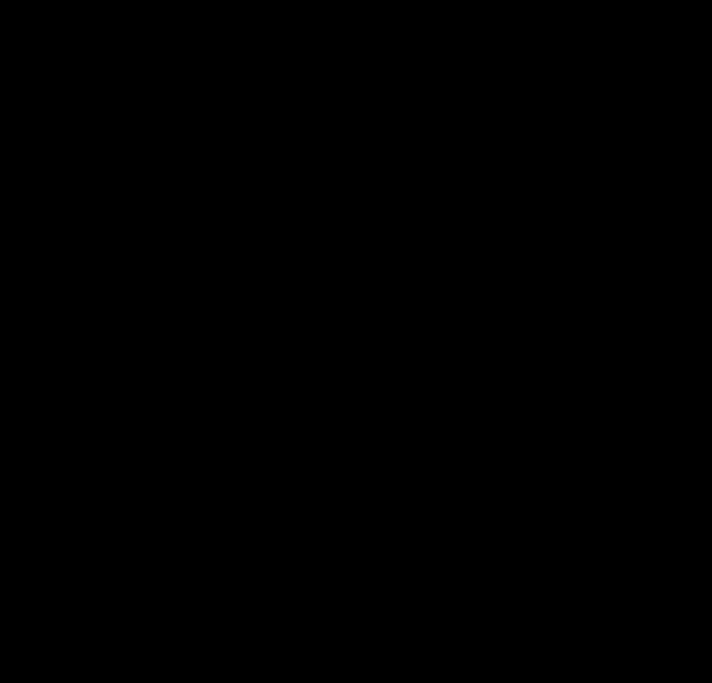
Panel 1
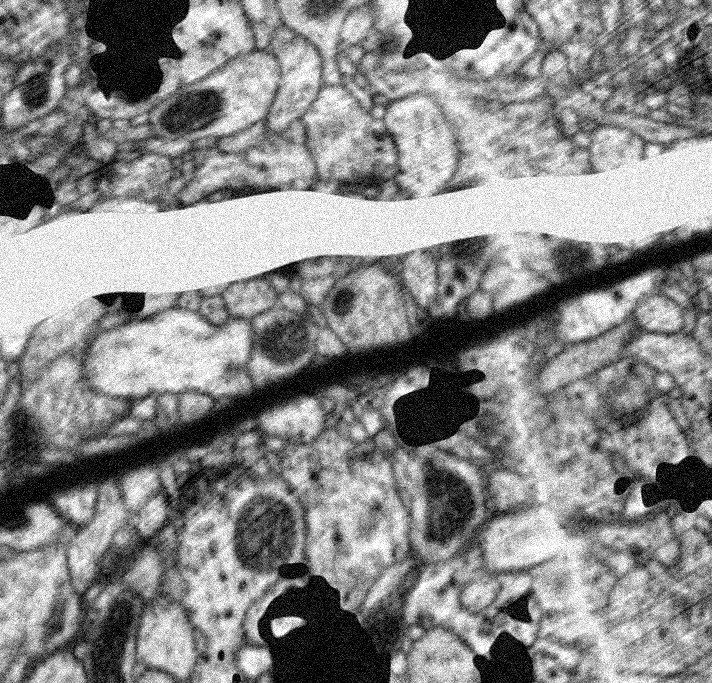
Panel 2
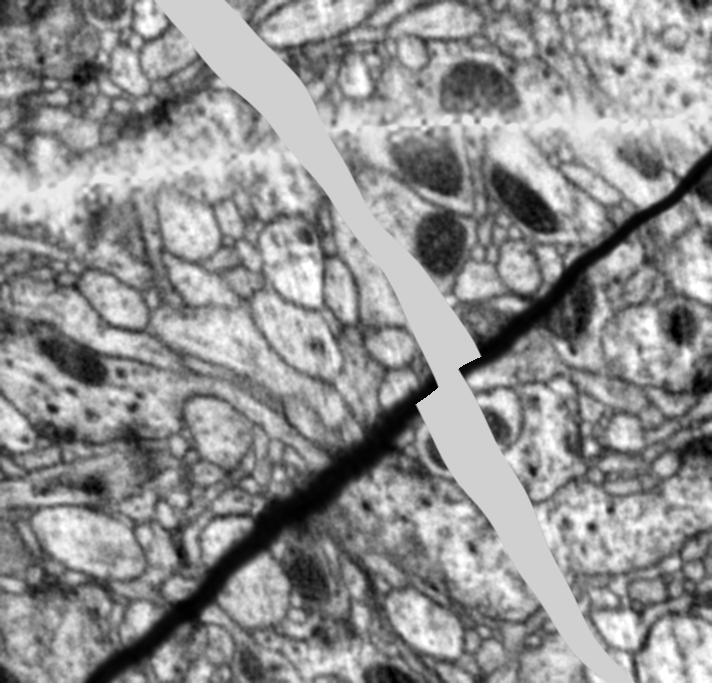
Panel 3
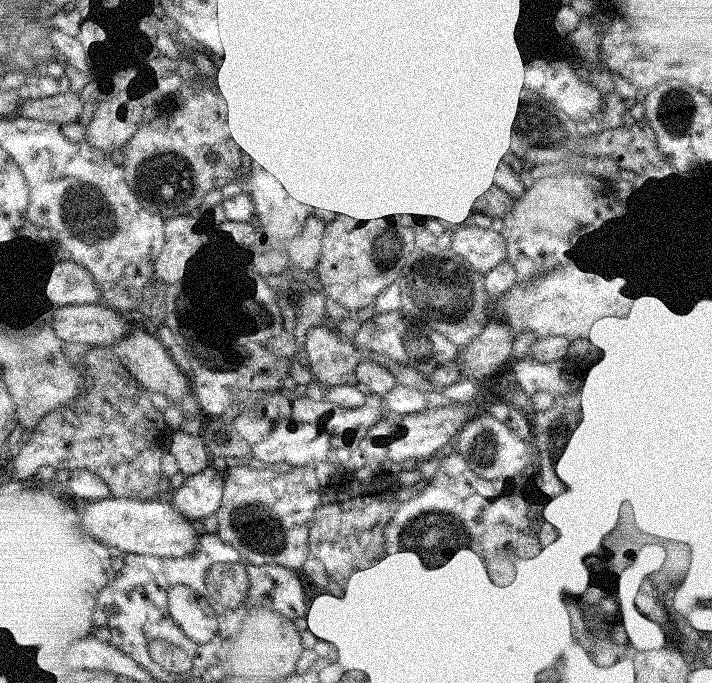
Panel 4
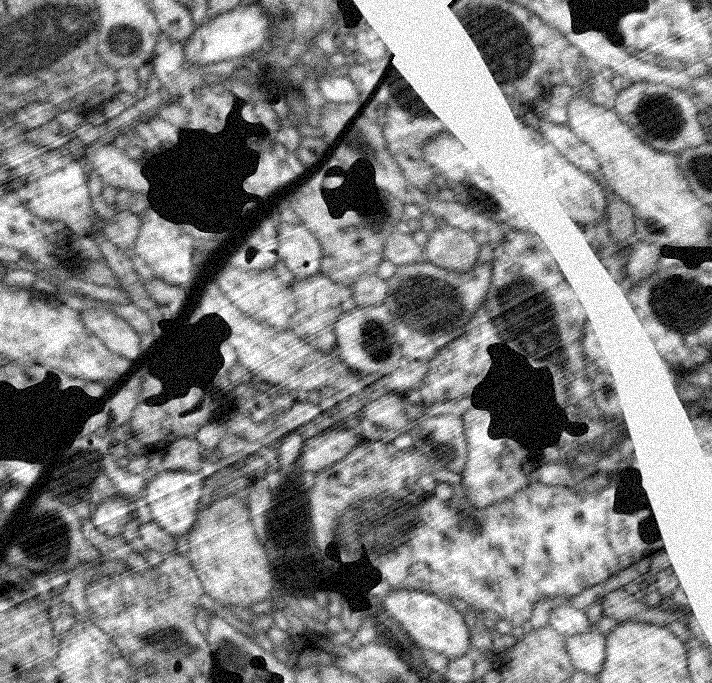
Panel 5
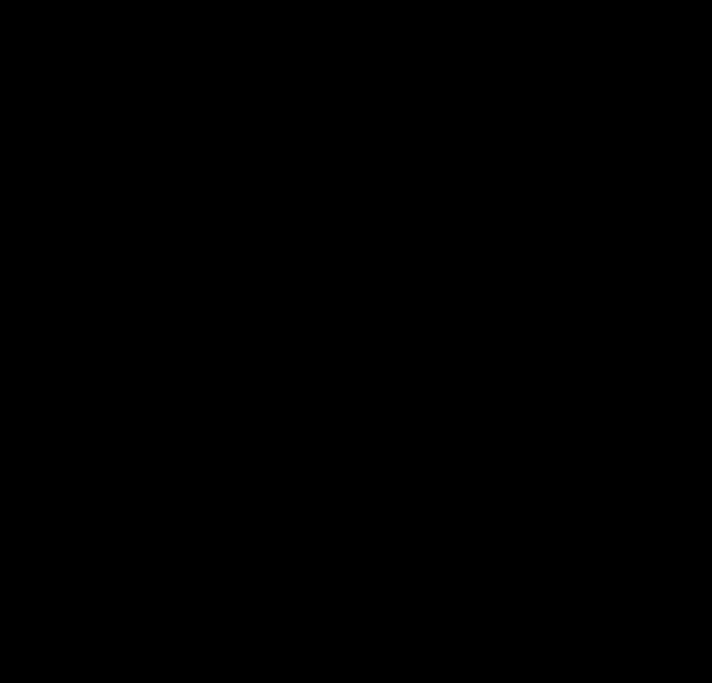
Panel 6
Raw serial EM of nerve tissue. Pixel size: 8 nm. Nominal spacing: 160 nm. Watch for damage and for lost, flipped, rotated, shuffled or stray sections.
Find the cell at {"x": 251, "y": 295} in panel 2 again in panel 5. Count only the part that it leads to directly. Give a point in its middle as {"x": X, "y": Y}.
{"x": 451, "y": 249}

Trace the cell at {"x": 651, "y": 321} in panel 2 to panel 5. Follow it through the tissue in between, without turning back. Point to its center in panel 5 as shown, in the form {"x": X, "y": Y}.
{"x": 115, "y": 334}

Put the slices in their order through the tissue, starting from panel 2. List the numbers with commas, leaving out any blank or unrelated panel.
2, 4, 3, 5

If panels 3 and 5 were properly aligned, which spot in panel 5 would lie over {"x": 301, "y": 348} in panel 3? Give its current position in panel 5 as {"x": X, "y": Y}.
{"x": 248, "y": 298}

